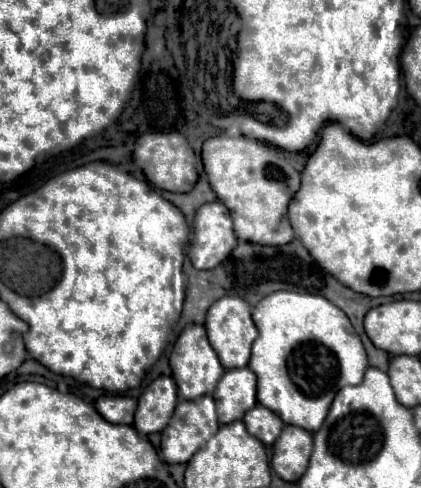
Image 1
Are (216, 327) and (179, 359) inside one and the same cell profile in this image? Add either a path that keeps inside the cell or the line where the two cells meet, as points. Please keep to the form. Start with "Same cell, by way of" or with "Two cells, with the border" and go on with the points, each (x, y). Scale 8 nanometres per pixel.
Two cells, with the border (204, 325), (209, 343), (216, 351), (220, 364), (222, 364), (225, 370)

